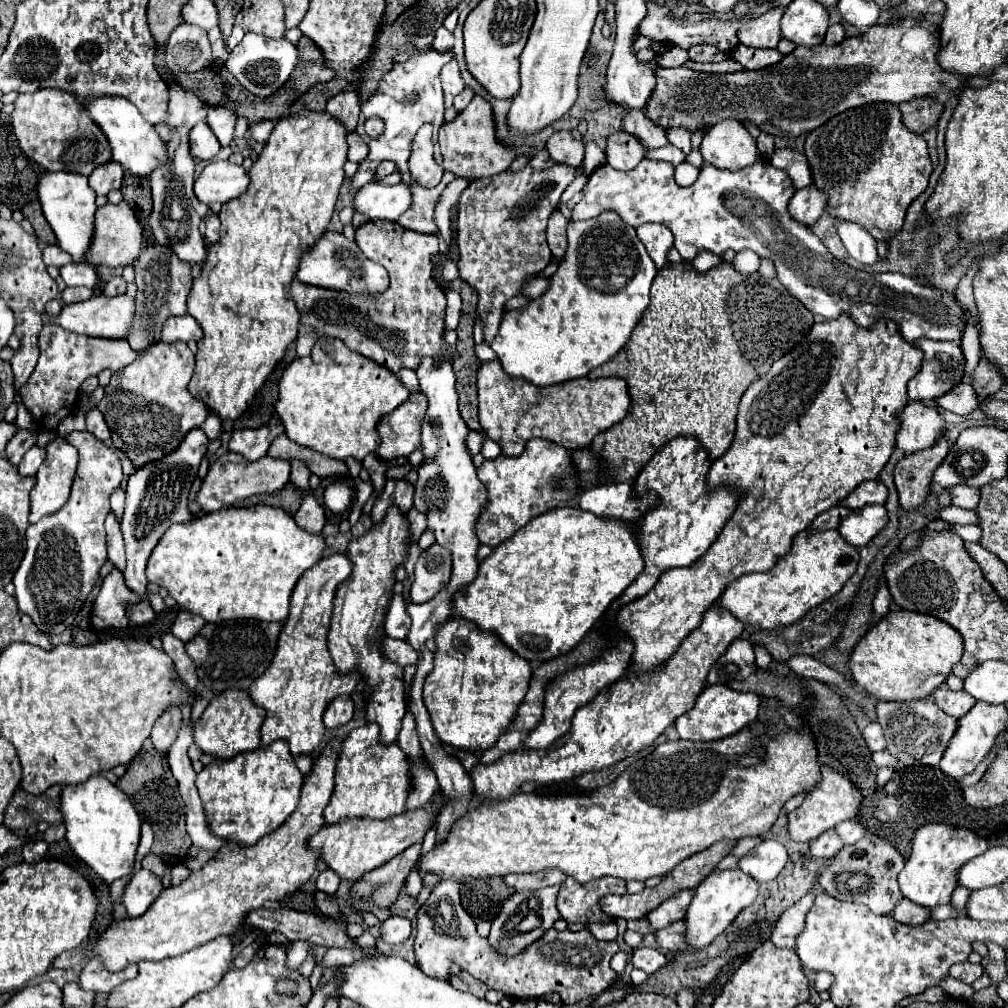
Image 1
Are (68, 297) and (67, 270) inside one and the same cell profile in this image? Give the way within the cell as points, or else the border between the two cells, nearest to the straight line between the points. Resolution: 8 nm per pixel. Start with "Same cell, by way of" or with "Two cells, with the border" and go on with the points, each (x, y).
Two cells, with the border (68, 287), (84, 286), (95, 290)

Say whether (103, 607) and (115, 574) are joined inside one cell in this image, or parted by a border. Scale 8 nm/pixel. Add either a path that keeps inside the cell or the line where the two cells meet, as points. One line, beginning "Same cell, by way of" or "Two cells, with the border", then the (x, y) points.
Same cell, by way of (109, 591)

